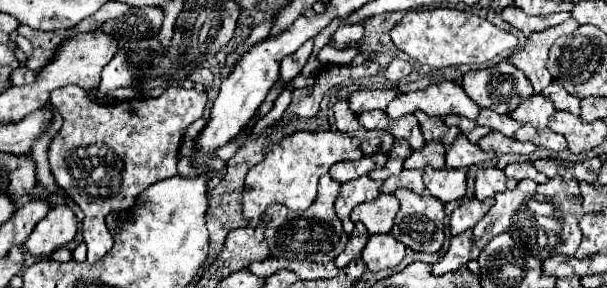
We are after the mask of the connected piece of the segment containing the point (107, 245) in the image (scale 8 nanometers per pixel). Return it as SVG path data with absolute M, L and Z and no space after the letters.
M64 86L50 94L50 102L56 106L56 110L62 114L64 124L62 130L56 134L56 138L50 144L48 156L50 156L50 168L56 178L56 184L62 190L74 190L68 192L74 202L82 208L84 220L82 220L82 234L84 242L88 246L88 262L98 262L114 244L112 234L106 226L106 216L110 212L124 212L132 208L138 200L138 196L152 186L158 180L170 178L178 174L178 150L182 136L186 128L202 118L208 96L206 92L198 92L194 88L184 86L170 86L162 96L158 98L136 98L136 100L122 100L114 104L100 104L88 98L88 94L80 86Z

